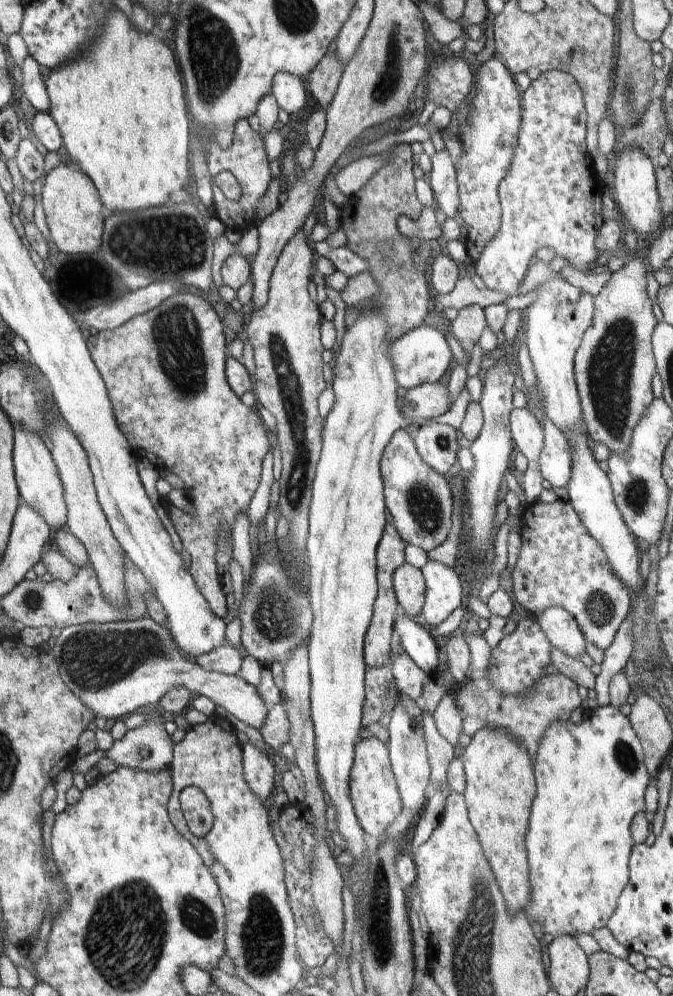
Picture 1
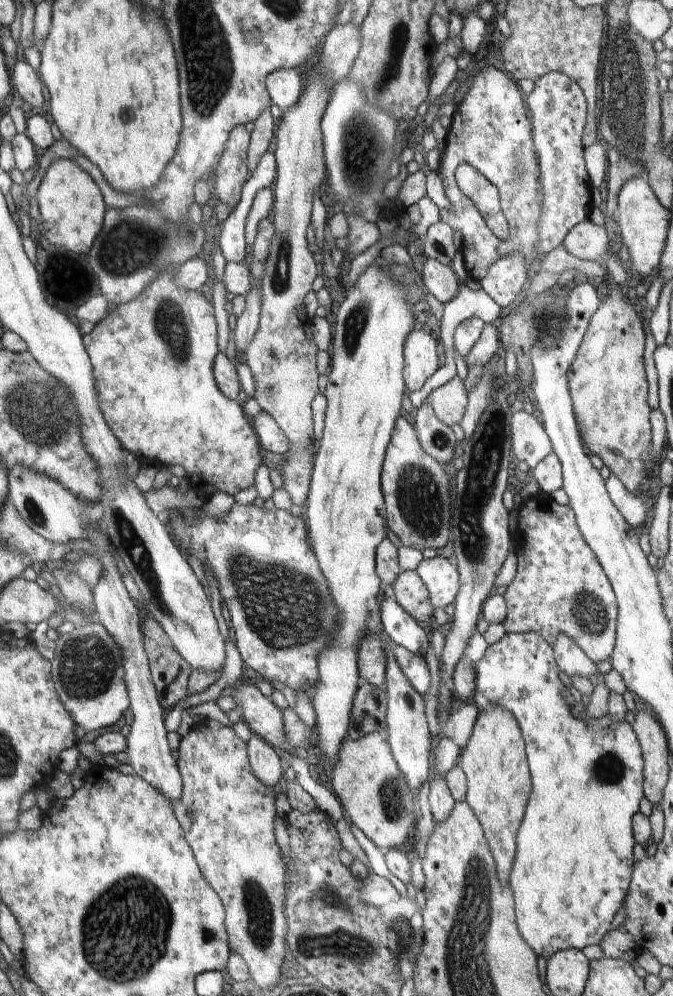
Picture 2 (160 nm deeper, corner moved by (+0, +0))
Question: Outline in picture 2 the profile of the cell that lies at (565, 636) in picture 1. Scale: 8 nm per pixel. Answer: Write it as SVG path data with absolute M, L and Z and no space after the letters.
M559 634L552 648L556 664L565 681L578 676L589 679L593 674L596 676L600 672L569 636Z

